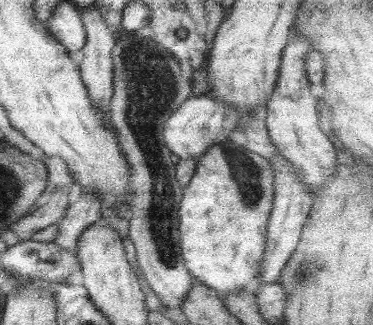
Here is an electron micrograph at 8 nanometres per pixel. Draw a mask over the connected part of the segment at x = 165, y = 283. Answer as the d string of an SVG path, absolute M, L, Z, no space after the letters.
M124 34L122 37L117 37L114 42L112 49L110 50L112 58L112 81L113 81L113 92L108 104L109 110L107 114L109 115L109 125L111 125L111 130L115 135L117 144L119 145L120 151L124 156L127 164L127 184L125 198L127 203L129 203L129 211L127 214L128 218L128 234L127 237L132 242L135 249L135 259L137 266L139 267L141 274L143 275L142 285L146 289L151 289L154 295L157 296L159 301L167 309L171 307L179 307L181 299L184 297L186 290L190 287L193 277L188 273L188 270L183 264L183 259L181 258L181 249L179 248L179 240L177 235L177 207L179 204L179 199L181 198L181 193L183 188L178 185L175 180L175 159L172 158L171 153L166 149L166 146L162 143L161 131L166 121L166 118L180 105L184 100L186 100L191 95L191 82L186 80L186 78L180 75L180 65L179 63L170 55L167 49L164 49L161 45L154 43L150 38L139 38L137 35L127 35Z

